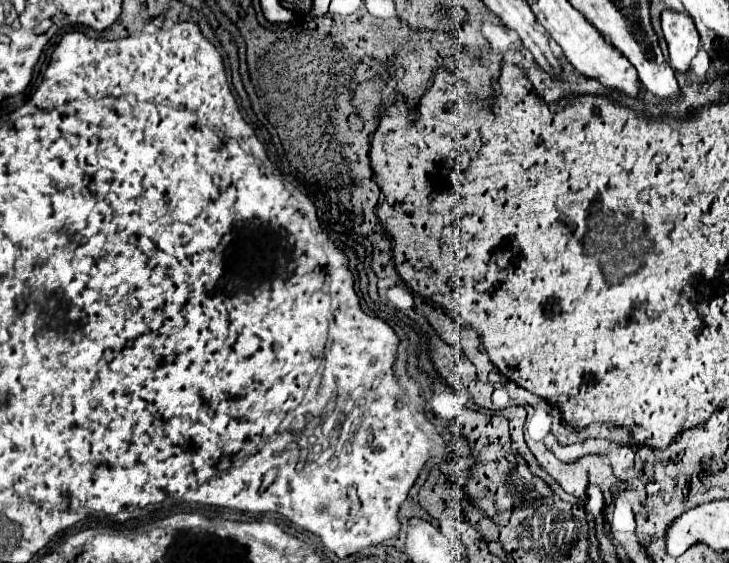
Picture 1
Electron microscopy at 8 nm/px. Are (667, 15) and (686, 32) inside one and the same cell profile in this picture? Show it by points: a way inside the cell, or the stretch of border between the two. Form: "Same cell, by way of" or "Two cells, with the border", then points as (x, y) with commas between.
Same cell, by way of (680, 22)

